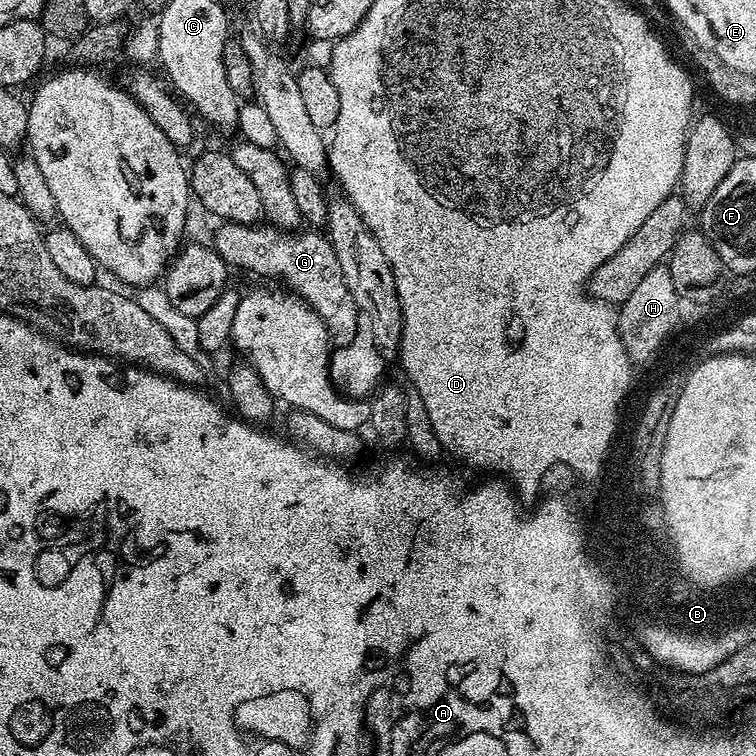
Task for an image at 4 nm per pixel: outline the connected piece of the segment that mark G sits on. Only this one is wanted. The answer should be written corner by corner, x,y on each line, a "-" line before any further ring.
226,220
216,225
210,244
229,269
245,268
248,272
256,271
260,276
276,276
280,272
283,285
301,296
312,307
314,314
322,318
322,326
326,326
329,341
336,348
345,348
354,342
358,330
354,298
350,298
350,290
346,290
338,254
334,254
334,246
323,231
296,230
286,234
283,229
275,228
268,222
239,224

